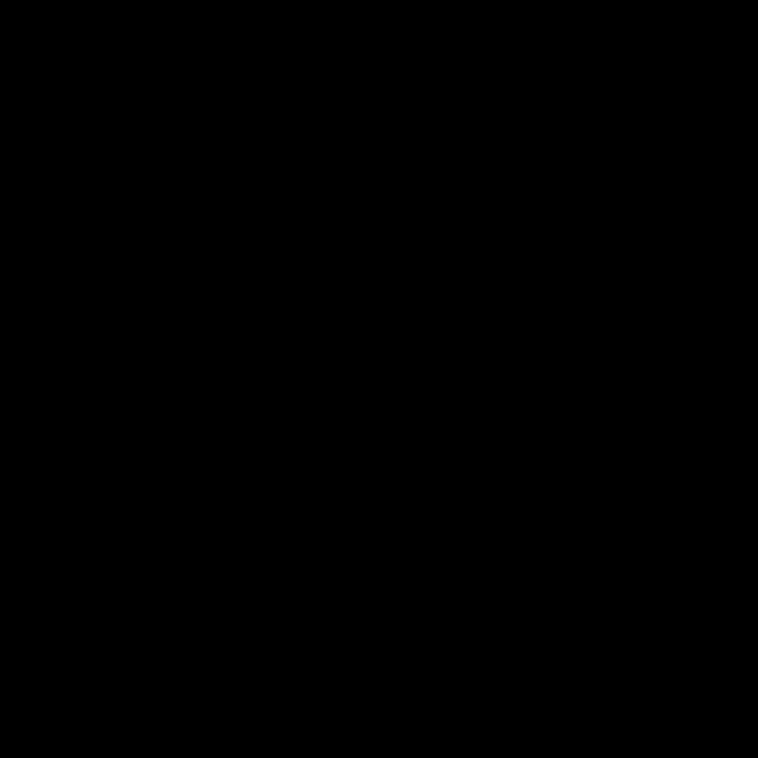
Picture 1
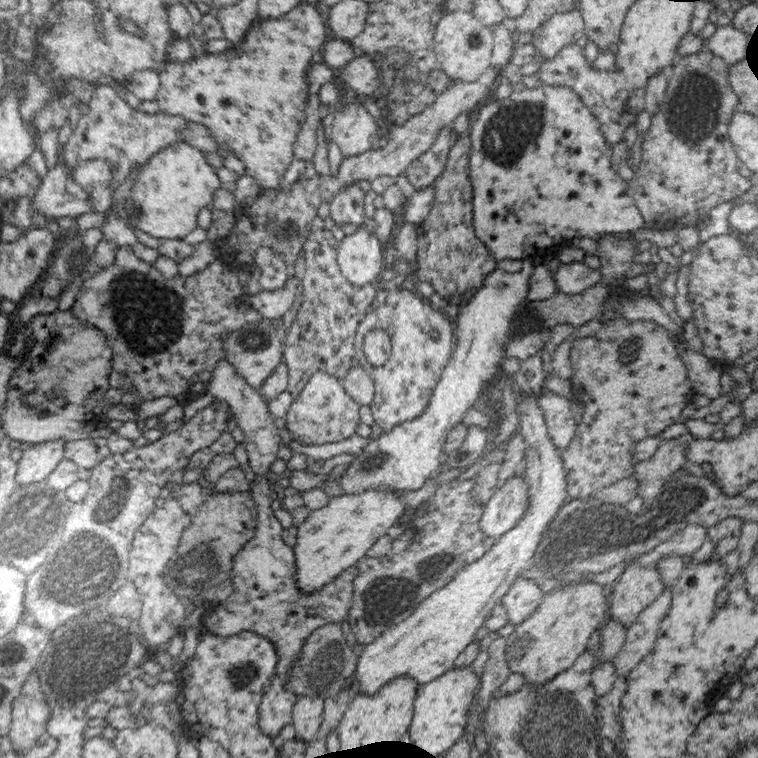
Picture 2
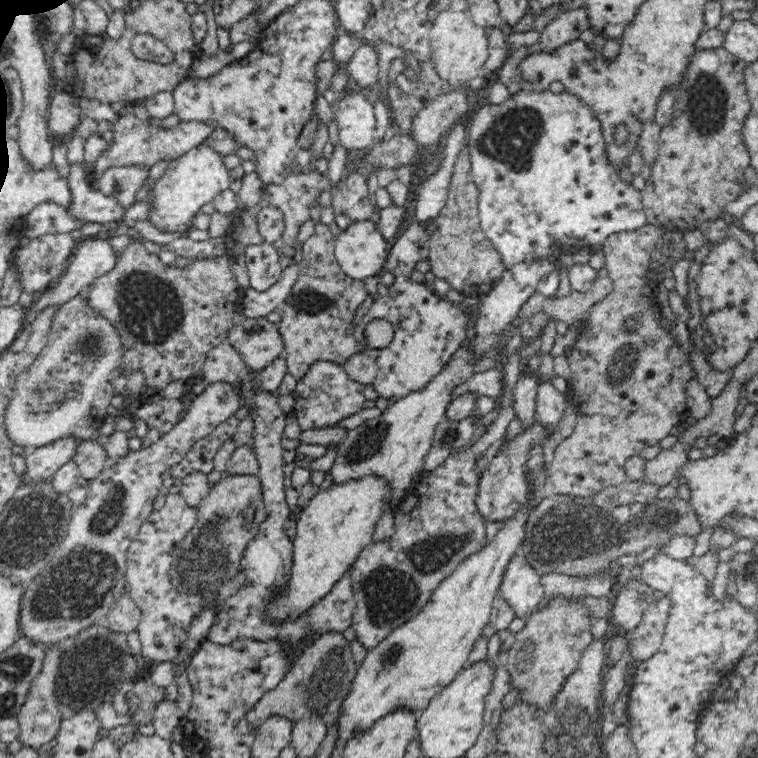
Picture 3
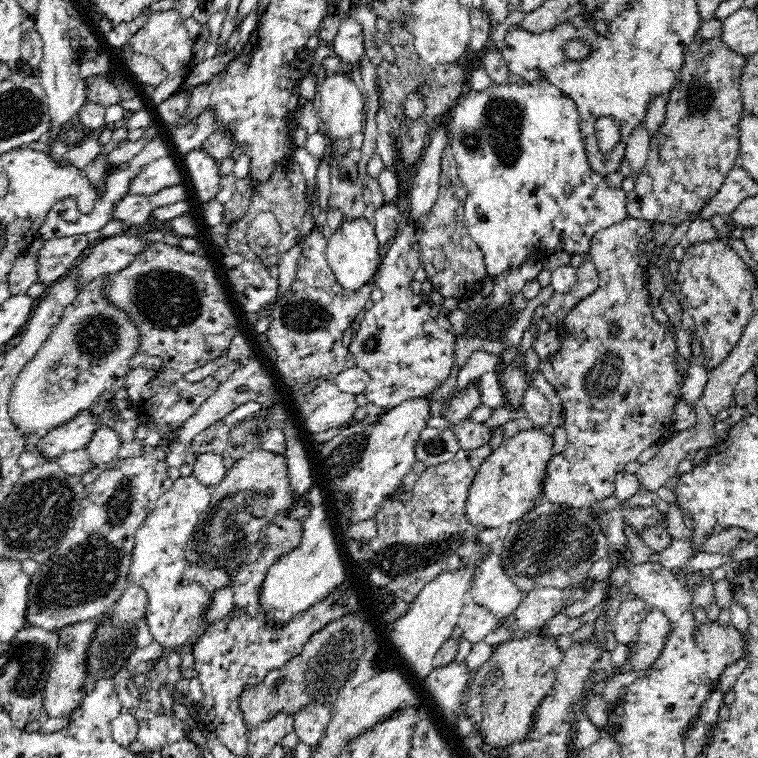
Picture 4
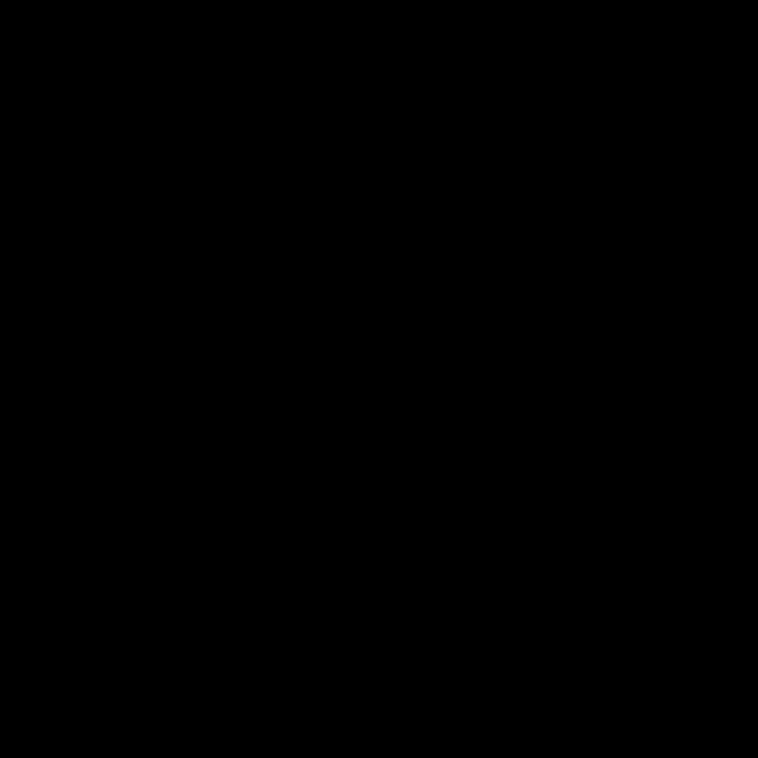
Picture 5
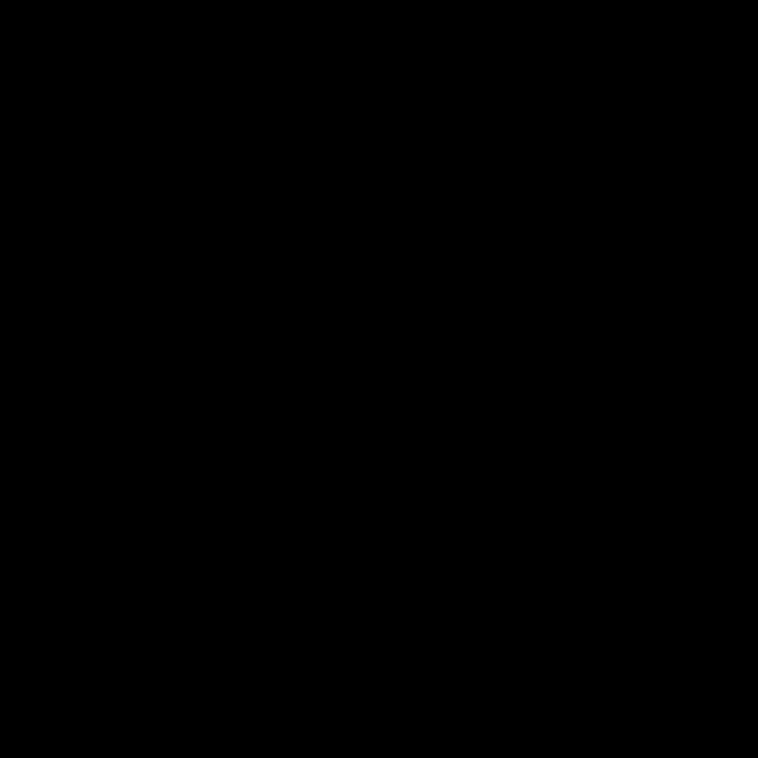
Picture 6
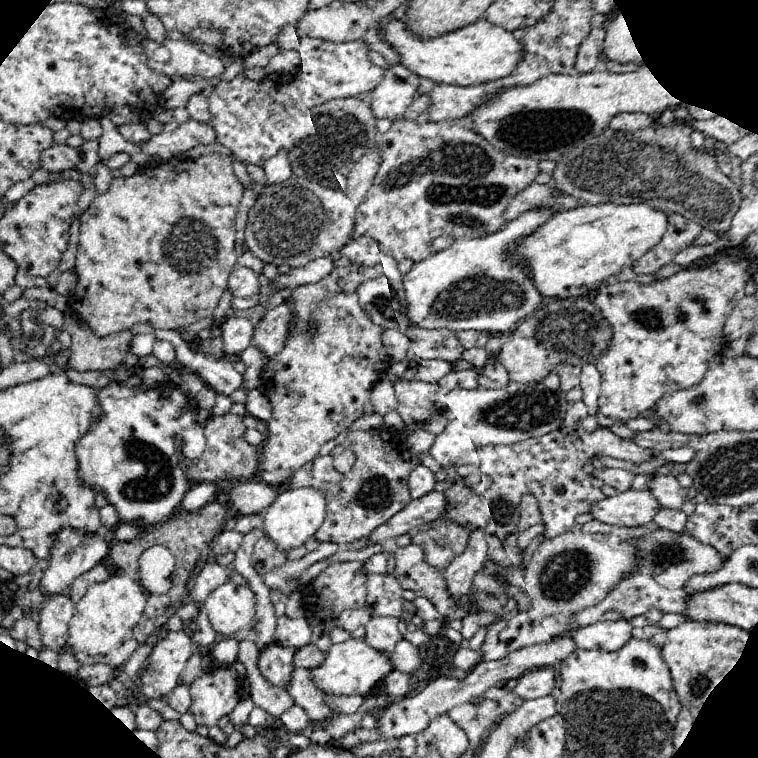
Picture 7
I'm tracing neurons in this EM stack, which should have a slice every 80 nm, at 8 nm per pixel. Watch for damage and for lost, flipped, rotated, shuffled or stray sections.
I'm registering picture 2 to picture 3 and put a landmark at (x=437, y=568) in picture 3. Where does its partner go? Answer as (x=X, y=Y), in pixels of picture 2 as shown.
(x=440, y=576)

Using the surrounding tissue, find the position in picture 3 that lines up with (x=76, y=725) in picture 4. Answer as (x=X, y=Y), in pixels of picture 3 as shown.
(x=57, y=746)

